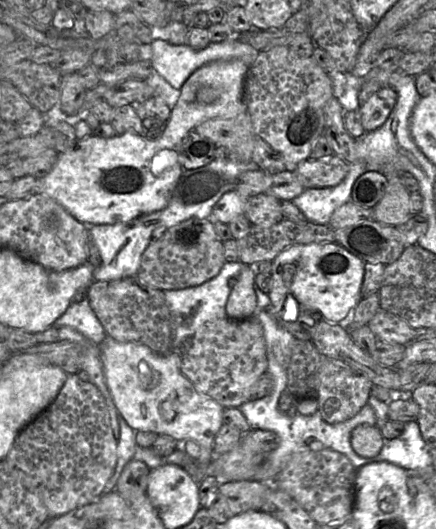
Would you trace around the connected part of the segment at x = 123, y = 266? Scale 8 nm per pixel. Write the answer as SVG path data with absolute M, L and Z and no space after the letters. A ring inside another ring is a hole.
M215 158L200 168L184 169L171 194L168 204L161 210L138 216L132 220L115 223L88 225L91 241L97 247L101 262L93 272L93 281L115 280L136 276L141 256L152 240L167 229L190 218L209 218L221 196L236 189L239 176L247 170L258 170L253 161Z

